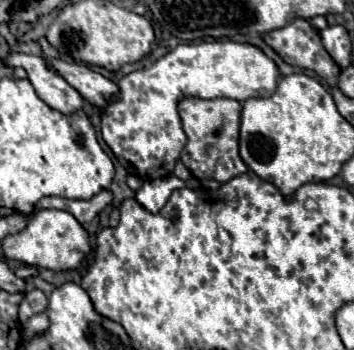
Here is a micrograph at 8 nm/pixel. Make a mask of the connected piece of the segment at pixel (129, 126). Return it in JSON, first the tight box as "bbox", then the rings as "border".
{"bbox":[101,42,277,180],"border":[[[199,42],[179,44],[173,52],[157,60],[153,66],[135,70],[119,80],[119,96],[103,110],[101,132],[117,160],[141,180],[171,176],[175,162],[187,142],[179,124],[177,102],[183,96],[197,98],[233,98],[247,100],[251,96],[269,98],[277,90],[277,64],[257,46],[233,42]]]}

